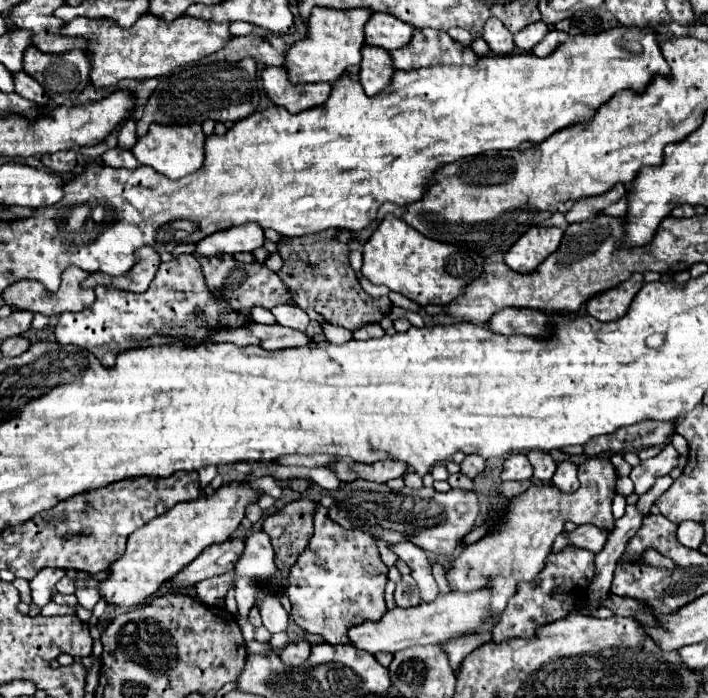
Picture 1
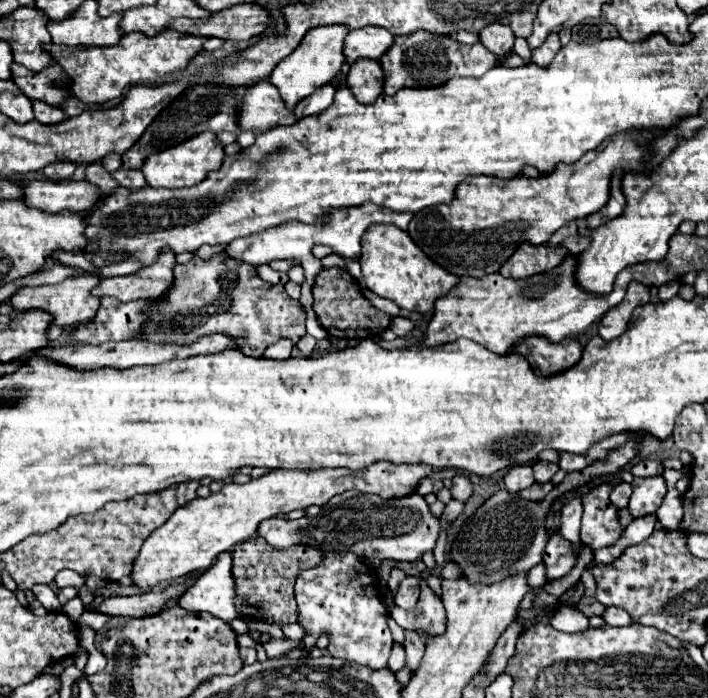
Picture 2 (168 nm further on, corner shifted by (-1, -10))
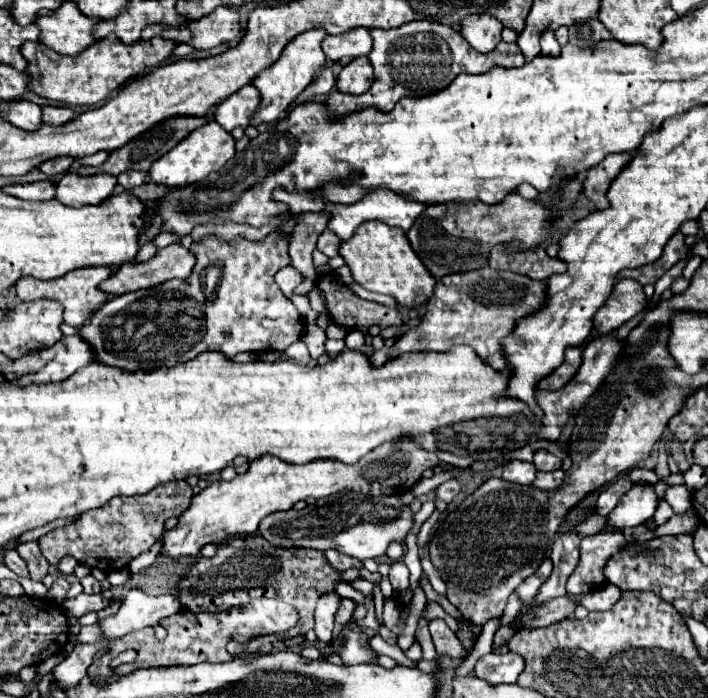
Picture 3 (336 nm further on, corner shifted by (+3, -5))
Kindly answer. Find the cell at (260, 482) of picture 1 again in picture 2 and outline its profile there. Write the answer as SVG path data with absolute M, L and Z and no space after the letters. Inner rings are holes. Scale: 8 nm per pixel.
M328 552L324 554L324 562L312 570L304 570L298 580L296 580L296 602L300 608L300 624L310 632L304 638L304 646L314 646L316 638L322 632L330 634L330 644L328 644L328 652L334 658L342 658L348 660L352 664L364 664L372 670L380 670L388 666L388 656L392 650L392 634L388 630L388 610L382 604L382 598L378 596L378 590L372 586L374 578L370 580L370 584L362 578L370 574L370 570L366 568L366 564L362 560L358 560L356 554L346 552L346 554L336 554L336 552Z

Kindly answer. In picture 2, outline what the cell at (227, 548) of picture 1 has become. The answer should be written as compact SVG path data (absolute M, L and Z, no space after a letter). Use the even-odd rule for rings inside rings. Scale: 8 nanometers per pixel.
M194 578L188 580L186 584L170 586L164 592L142 592L134 596L112 596L102 600L96 610L108 616L124 616L124 618L144 618L156 614L170 598L178 598L184 588L190 588L194 584Z

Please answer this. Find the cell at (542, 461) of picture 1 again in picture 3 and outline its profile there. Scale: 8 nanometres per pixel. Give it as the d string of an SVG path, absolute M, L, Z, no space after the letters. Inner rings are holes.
M540 449L534 453L534 465L538 471L556 471L562 465L562 459L558 459L556 455Z

